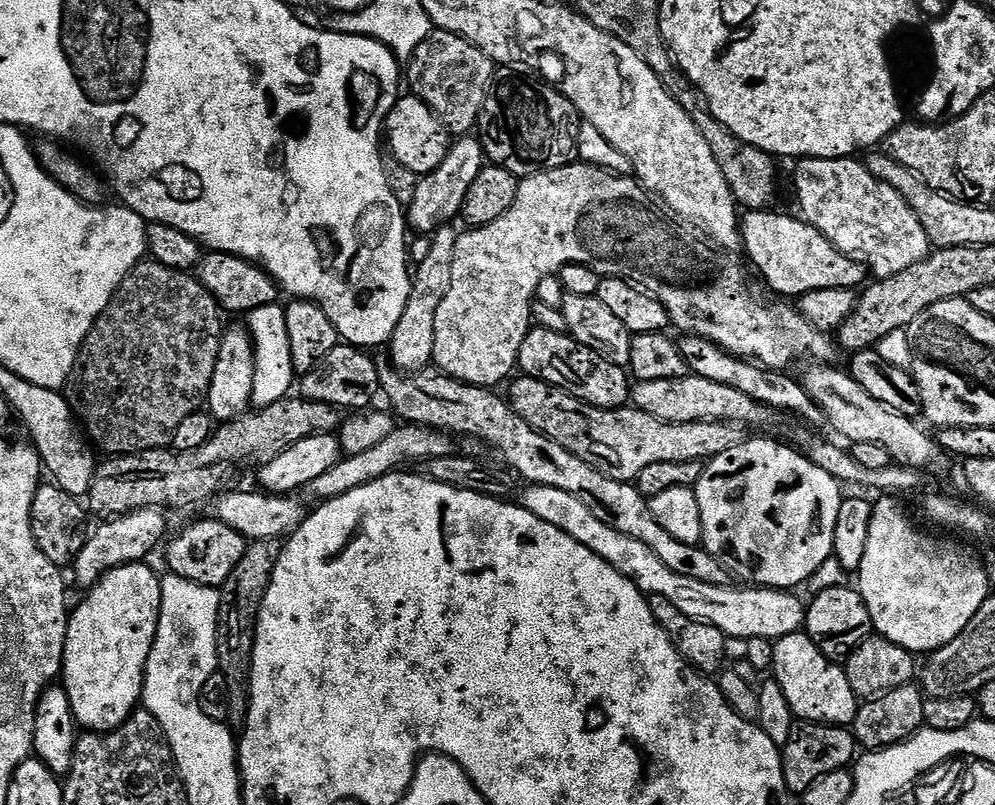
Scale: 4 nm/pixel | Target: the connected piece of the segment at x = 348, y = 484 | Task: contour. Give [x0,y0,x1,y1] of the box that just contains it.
[303,423,453,502]

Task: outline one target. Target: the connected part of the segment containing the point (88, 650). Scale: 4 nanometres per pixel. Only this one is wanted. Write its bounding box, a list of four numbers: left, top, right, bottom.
[62,562,161,732]

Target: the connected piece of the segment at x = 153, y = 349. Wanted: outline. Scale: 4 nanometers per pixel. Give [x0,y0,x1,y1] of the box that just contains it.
[62,258,226,456]

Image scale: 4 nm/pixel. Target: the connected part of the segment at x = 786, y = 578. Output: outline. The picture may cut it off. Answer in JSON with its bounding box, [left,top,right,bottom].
[694,439,842,590]

